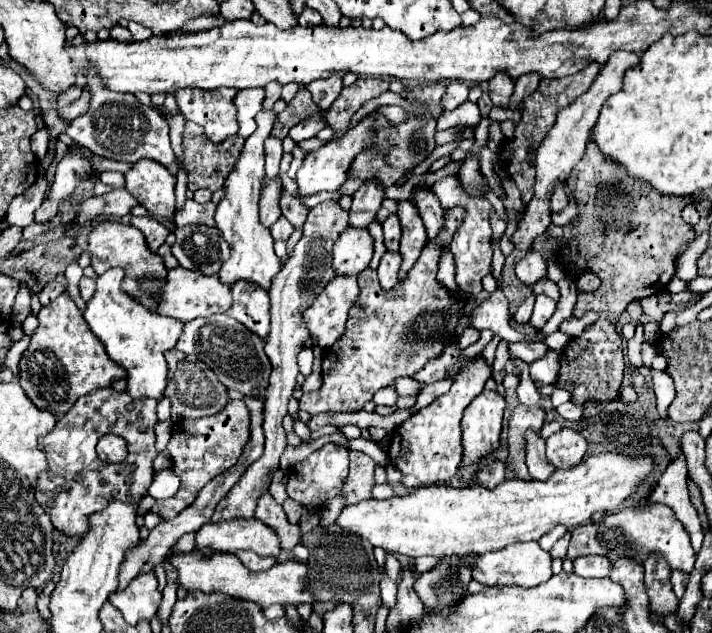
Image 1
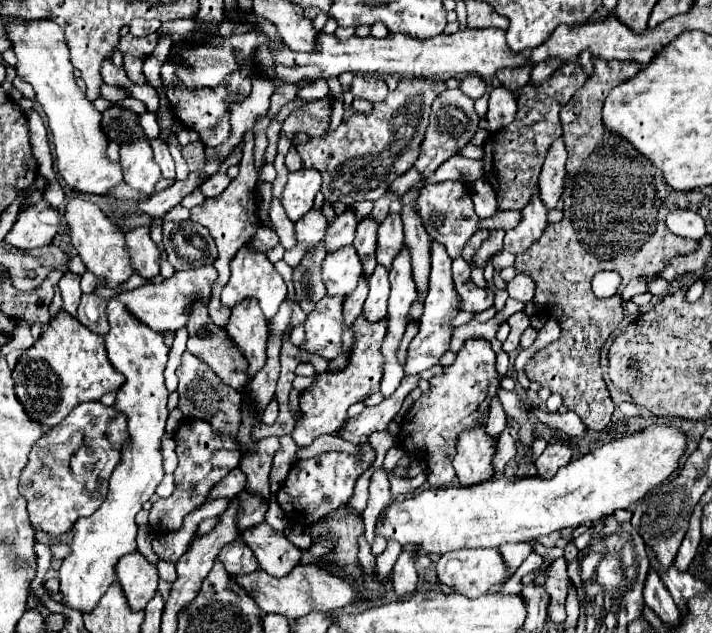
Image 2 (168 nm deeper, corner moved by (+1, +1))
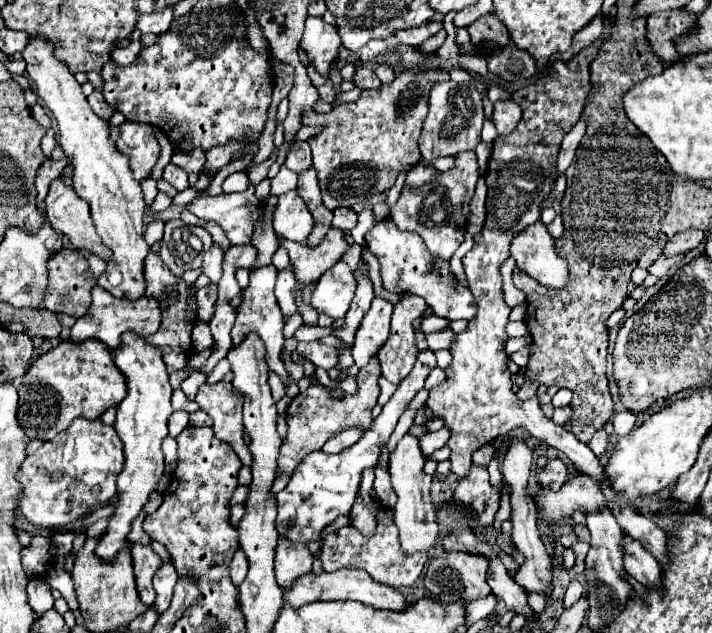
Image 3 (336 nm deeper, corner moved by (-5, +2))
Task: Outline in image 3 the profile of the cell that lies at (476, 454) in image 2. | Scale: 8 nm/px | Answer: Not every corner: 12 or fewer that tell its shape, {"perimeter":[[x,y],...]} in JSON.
{"perimeter":[[471,464],[453,498],[473,506],[477,526],[493,524],[501,502],[487,466]]}

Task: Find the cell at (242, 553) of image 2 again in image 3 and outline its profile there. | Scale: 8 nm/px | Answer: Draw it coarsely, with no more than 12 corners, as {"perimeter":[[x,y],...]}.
{"perimeter":[[239,548],[231,560],[231,580],[239,586],[249,560]]}

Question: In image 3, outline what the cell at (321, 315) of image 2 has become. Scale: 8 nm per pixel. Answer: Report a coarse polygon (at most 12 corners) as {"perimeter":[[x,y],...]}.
{"perimeter":[[319,340],[299,342],[297,352],[315,366],[331,370],[337,350]]}

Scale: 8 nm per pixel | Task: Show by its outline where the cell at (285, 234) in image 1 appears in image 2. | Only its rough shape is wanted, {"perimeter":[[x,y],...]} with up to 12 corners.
{"perimeter":[[259,227],[253,239],[245,245],[267,253],[279,243],[273,229]]}

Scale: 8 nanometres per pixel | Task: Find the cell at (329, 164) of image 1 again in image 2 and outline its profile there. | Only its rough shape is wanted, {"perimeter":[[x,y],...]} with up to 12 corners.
{"perimeter":[[315,169],[289,173],[281,205],[291,223],[313,207],[321,189]]}

